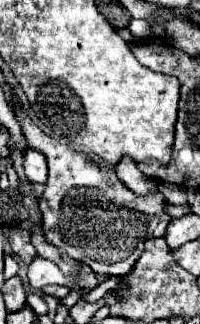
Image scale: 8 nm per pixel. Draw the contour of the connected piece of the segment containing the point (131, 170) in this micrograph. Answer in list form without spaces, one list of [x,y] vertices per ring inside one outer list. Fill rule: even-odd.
[[[122,156],[120,162],[116,164],[116,176],[120,178],[120,182],[124,182],[124,184],[126,184],[132,192],[136,192],[136,194],[158,192],[156,182],[150,180],[150,178],[146,178],[146,176],[138,170],[136,162],[134,162],[132,158],[128,158],[128,156]]]

